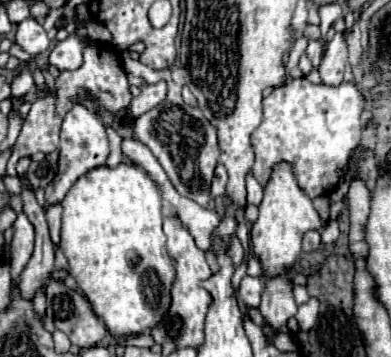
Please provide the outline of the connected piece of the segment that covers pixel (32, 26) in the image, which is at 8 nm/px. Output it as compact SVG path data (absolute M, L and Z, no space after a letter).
M28 18L24 22L18 24L18 30L16 30L16 44L20 44L28 54L40 54L44 50L48 50L48 36L44 32L44 28L40 26L38 20L34 18Z

